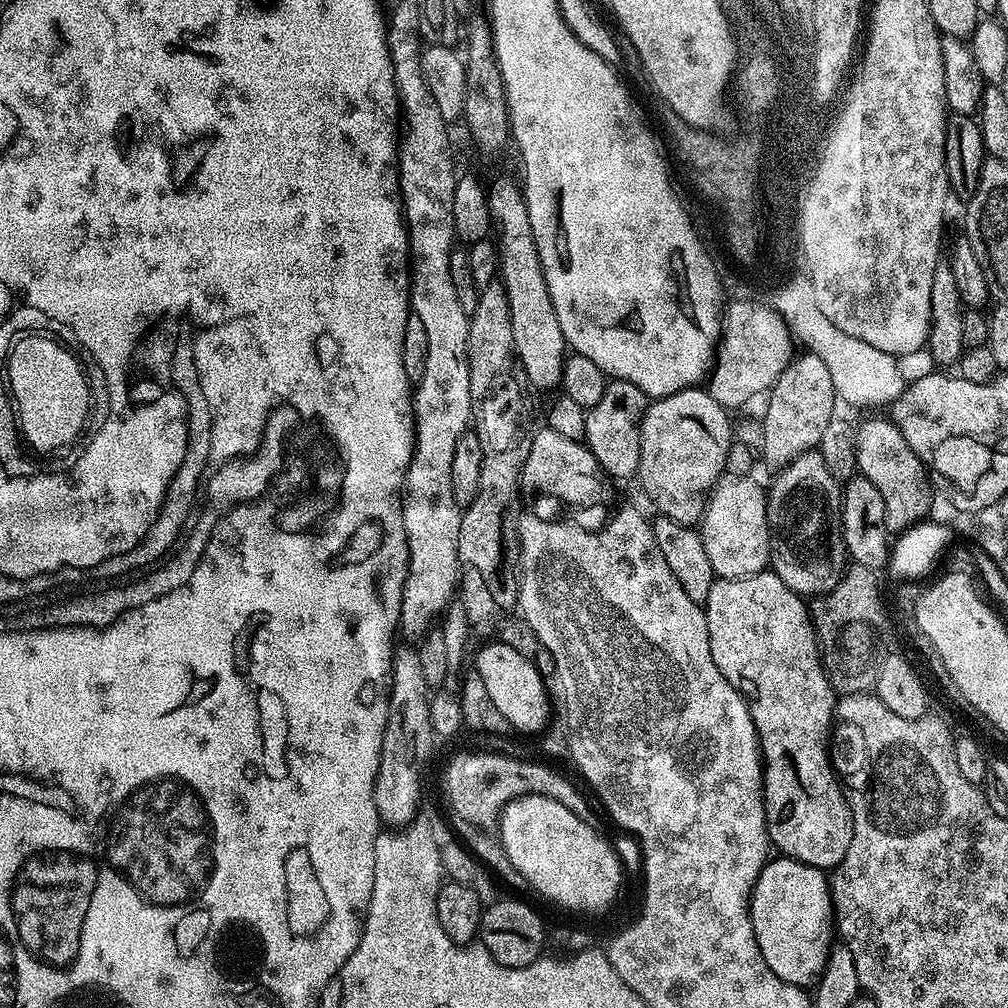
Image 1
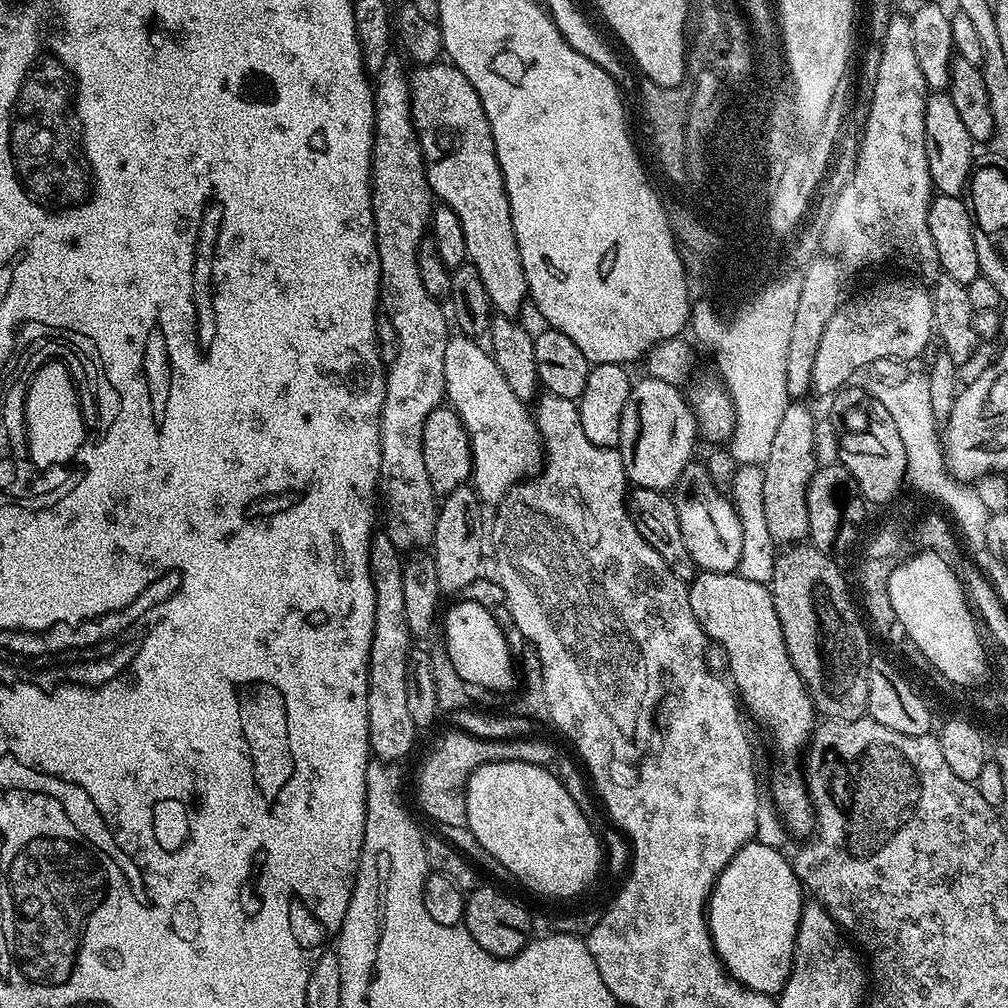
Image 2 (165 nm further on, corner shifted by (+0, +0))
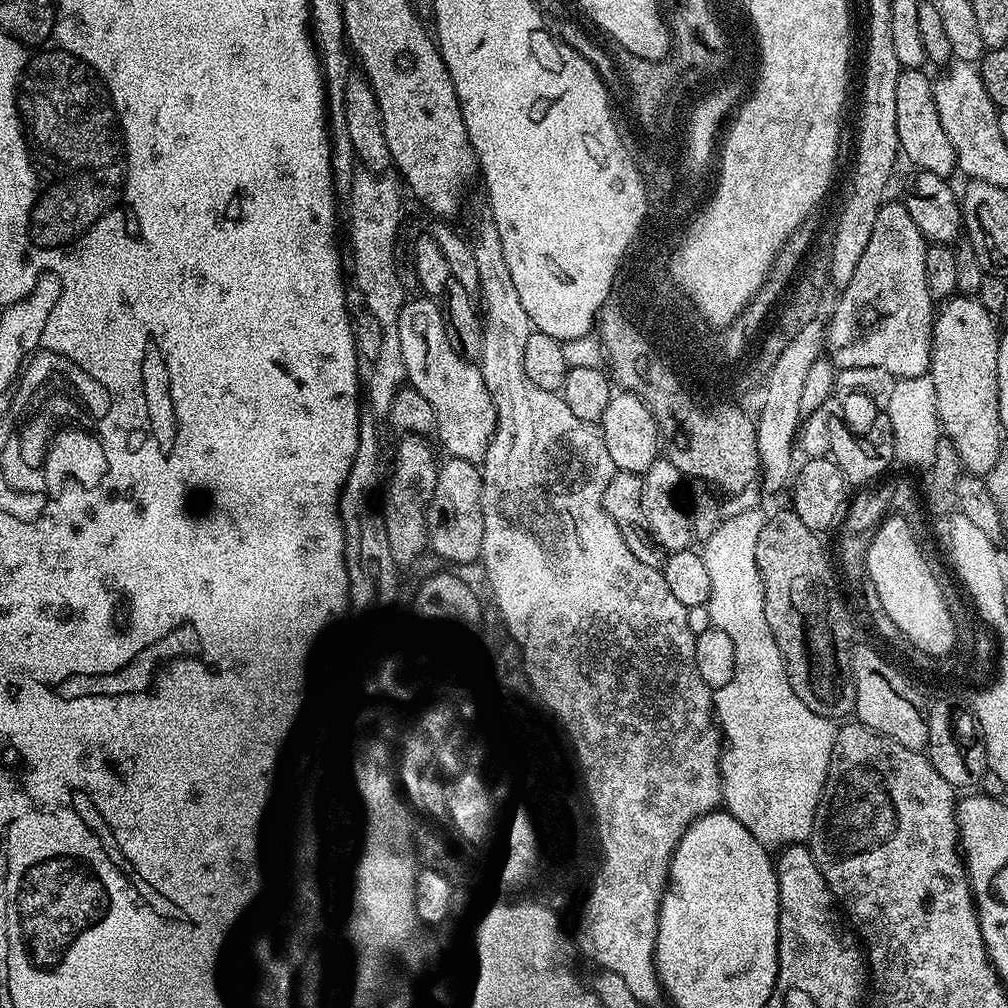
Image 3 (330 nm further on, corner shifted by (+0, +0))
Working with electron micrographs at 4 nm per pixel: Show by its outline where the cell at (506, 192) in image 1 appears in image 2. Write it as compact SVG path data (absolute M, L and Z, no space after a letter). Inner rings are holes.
M451 62L425 64L415 71L410 76L412 120L416 123L420 138L428 188L437 201L443 202L450 210L454 210L454 214L458 214L458 222L462 222L462 234L466 234L468 260L478 270L478 278L482 278L482 286L486 286L486 294L493 309L501 316L519 317L524 300L526 304L528 283L522 270L522 258L518 254L510 202L496 157L490 122L486 118L486 110L482 110L478 90L470 86L466 74L462 74L462 70L455 68Z

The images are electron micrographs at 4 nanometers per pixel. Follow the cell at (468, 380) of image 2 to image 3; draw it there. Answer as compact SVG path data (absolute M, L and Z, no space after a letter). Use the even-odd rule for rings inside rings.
M412 298L405 299L400 317L398 318L398 338L402 342L402 362L406 366L406 380L411 387L418 390L418 394L422 394L422 398L426 398L426 402L430 402L430 406L434 406L434 418L436 419L435 435L440 436L440 440L444 443L445 453L449 457L456 457L458 459L468 459L473 462L483 461L488 444L492 441L492 435L496 433L496 406L492 401L490 390L486 386L484 376L480 372L479 363L467 360L465 356L460 356L454 350L454 346L450 346L450 338L444 329L444 315L440 313L440 304L432 298L419 298L420 300L412 300Z

